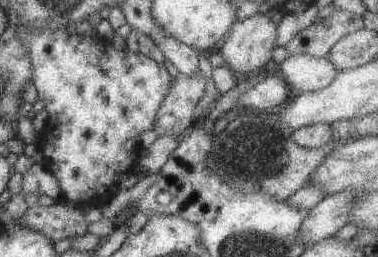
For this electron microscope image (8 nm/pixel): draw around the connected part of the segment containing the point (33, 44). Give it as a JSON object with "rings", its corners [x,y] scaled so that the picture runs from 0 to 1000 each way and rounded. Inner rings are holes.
{"rings":[[[53,109],[50,148],[77,198],[82,249],[87,253],[85,315],[90,315],[106,385],[116,385],[122,401],[119,424],[127,436],[122,490],[106,502],[101,533],[101,568],[116,611],[116,646],[132,661],[138,681],[153,700],[161,759],[169,774],[180,774],[185,790],[235,809],[270,798],[275,786],[280,790],[296,751],[310,735],[315,712],[312,677],[333,673],[336,665],[344,669],[362,642],[370,611],[370,556],[365,556],[360,541],[365,541],[365,529],[381,518],[381,510],[405,502],[423,412],[439,366],[450,354],[452,323],[458,319],[455,296],[439,272],[434,245],[418,245],[376,210],[370,198],[352,202],[336,191],[304,191],[291,160],[272,152],[262,136],[257,140],[254,128],[238,140],[217,140],[206,128],[180,136],[175,113],[156,113],[153,121],[79,121],[77,109]]]}

